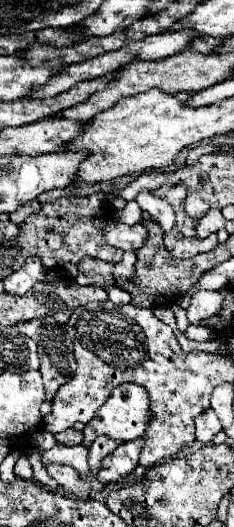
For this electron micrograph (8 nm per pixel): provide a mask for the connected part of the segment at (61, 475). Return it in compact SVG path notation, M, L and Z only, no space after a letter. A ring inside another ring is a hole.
M48 464L48 466L46 466L46 472L48 472L48 476L52 476L58 484L62 484L62 488L64 488L66 494L68 494L68 492L76 492L76 494L82 492L82 498L88 498L92 486L90 486L84 478L80 478L80 474L78 474L72 466Z

